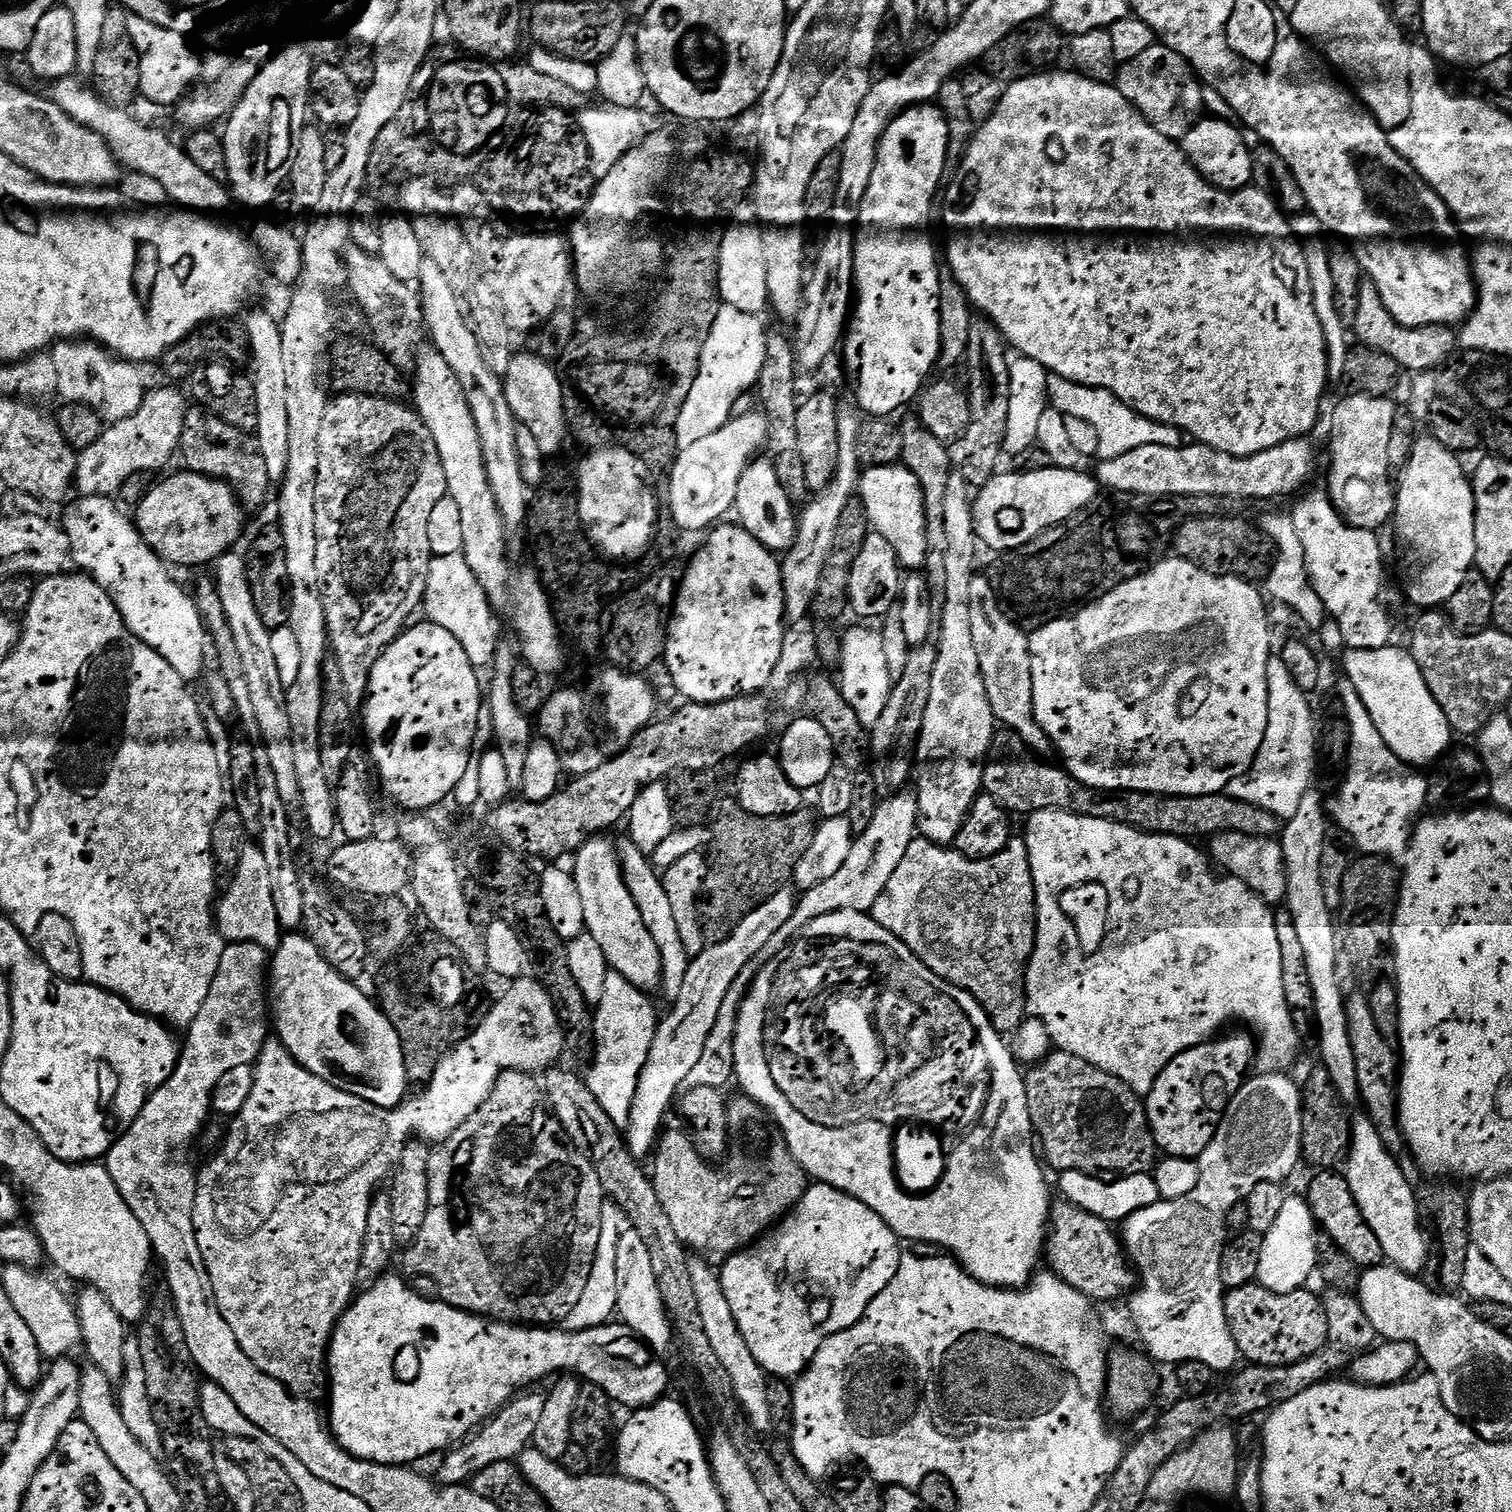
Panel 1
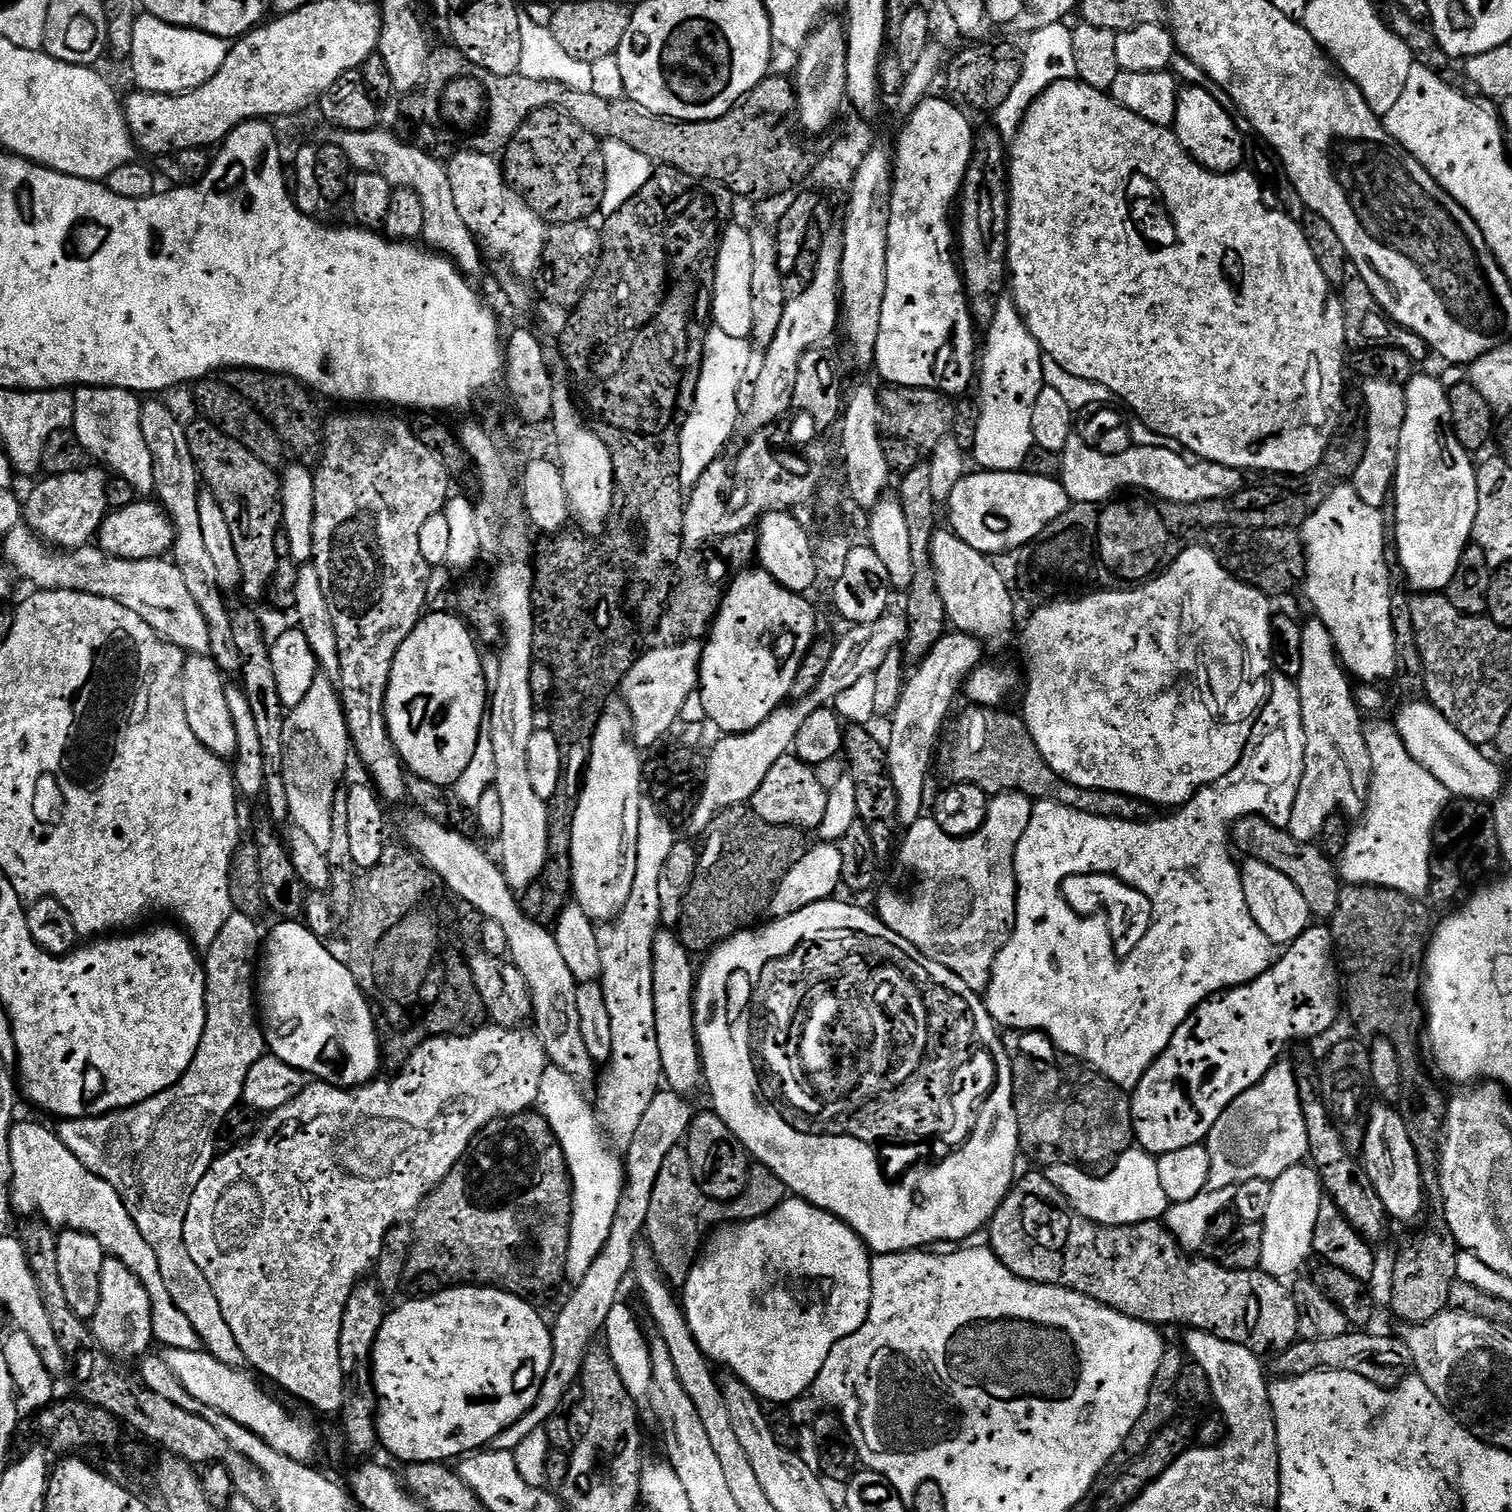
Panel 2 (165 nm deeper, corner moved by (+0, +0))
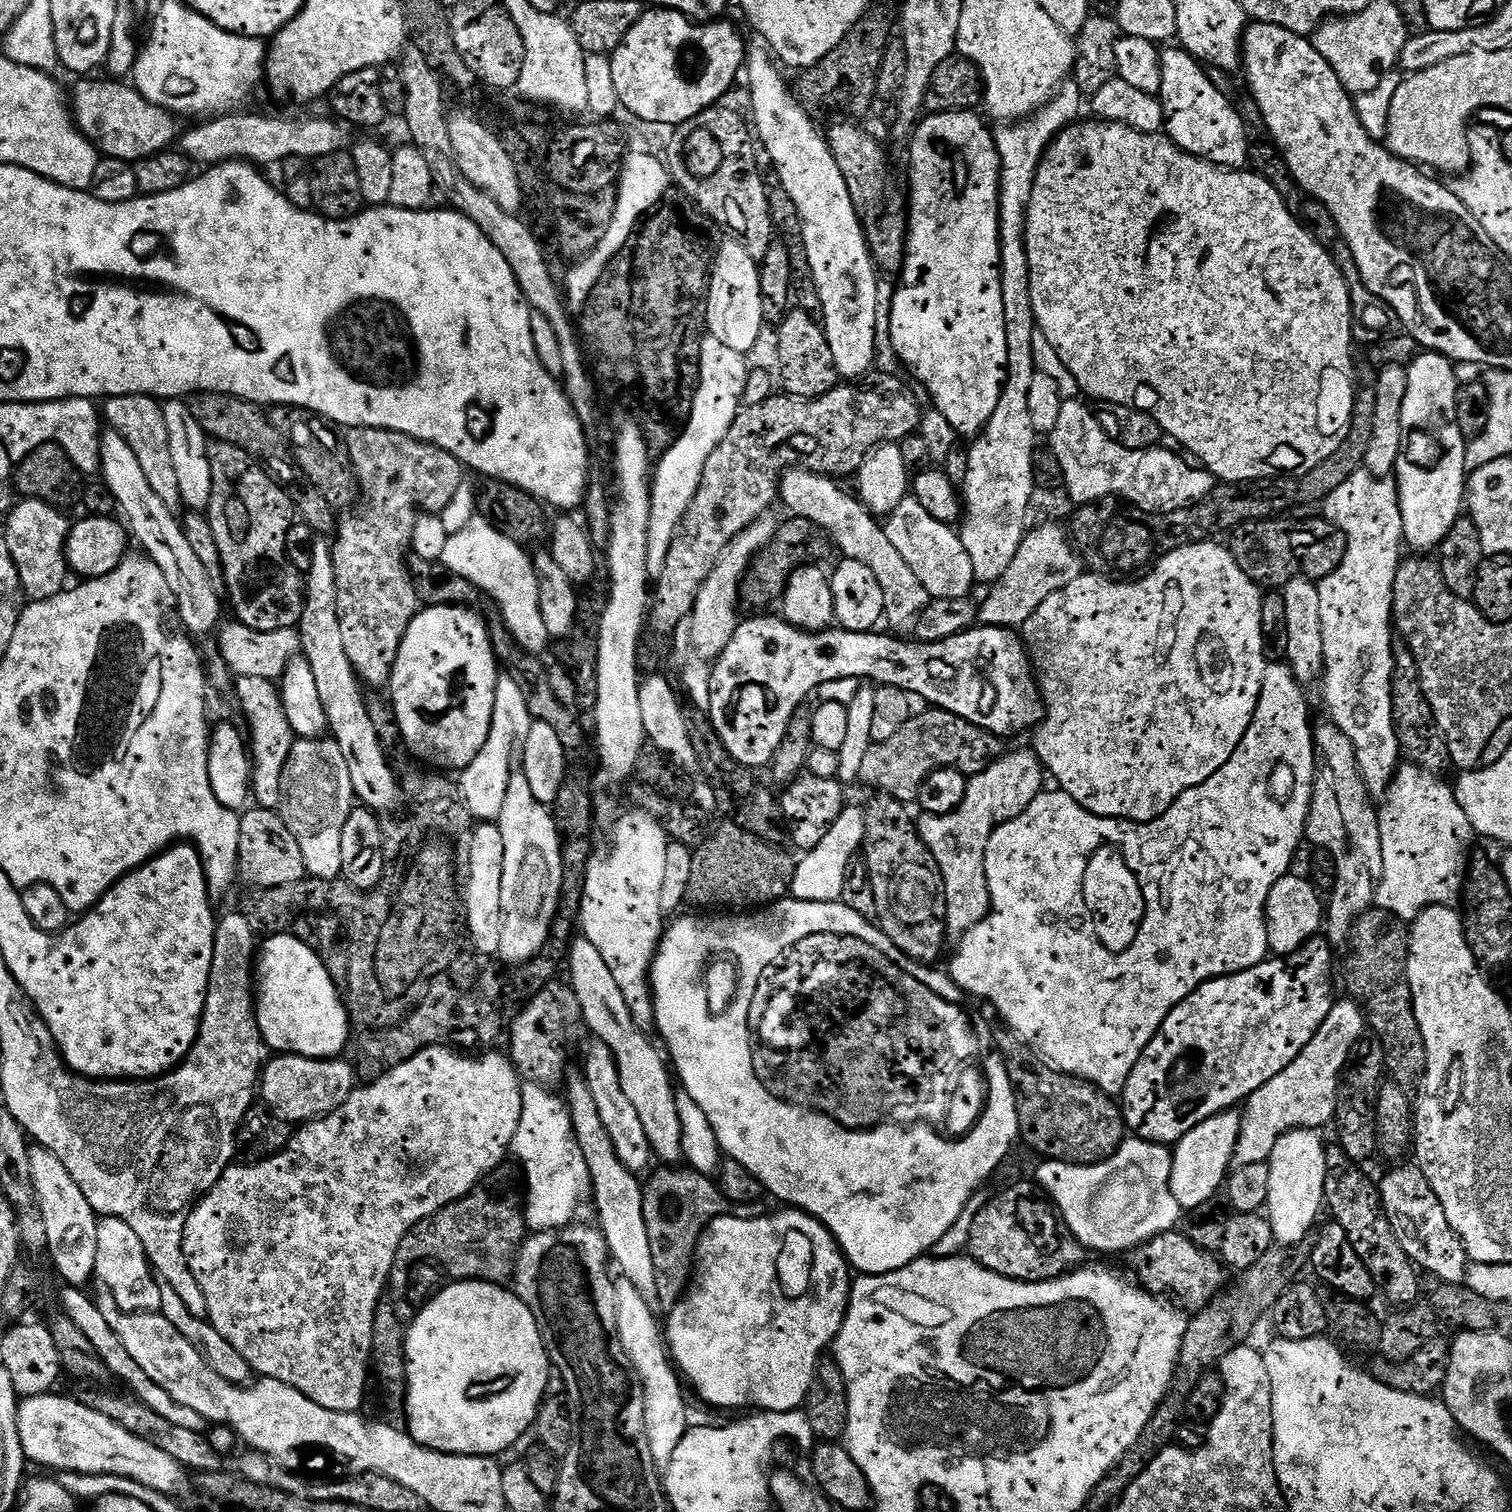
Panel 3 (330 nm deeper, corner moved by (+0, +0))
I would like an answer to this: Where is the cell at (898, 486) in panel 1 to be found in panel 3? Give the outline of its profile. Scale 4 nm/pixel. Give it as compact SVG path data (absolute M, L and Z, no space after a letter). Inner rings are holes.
M749 47L746 52L748 92L752 95L750 120L759 143L762 148L764 143L764 148L776 167L776 176L780 179L777 180L779 187L784 188L786 194L794 198L794 206L798 206L798 214L802 218L806 258L810 262L812 277L818 286L818 298L824 304L822 327L830 342L830 354L834 354L834 366L845 381L856 382L861 376L867 376L873 371L875 364L872 363L876 360L876 311L880 308L880 284L876 281L876 261L872 259L872 249L868 247L862 217L850 198L850 190L846 190L846 180L842 178L842 170L838 170L838 162L830 150L825 133L821 129L820 132L816 129L816 124L812 121L815 119L807 108L800 105L800 101L790 89L789 81L787 84L780 77L781 69L773 53L767 47L759 47Z

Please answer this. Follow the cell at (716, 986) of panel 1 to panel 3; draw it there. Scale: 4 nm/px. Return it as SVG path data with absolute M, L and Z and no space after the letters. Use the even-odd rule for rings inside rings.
M852 804L845 808L838 816L838 821L822 842L809 853L805 853L796 865L795 876L792 879L790 894L793 899L800 901L820 901L837 903L842 890L845 888L845 878L848 876L848 867L863 847L865 838L865 816L863 807Z

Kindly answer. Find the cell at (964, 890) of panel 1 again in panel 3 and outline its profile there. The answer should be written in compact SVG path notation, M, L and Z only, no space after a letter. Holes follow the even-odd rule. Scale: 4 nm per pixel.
M1035 751L1011 752L993 760L986 770L969 779L966 798L962 798L958 810L941 816L924 814L918 820L920 837L940 867L946 894L948 936L952 938L964 936L992 911L986 882L986 846L990 834L994 834L998 826L1018 818L1018 814L1022 814L1046 788L1046 769Z

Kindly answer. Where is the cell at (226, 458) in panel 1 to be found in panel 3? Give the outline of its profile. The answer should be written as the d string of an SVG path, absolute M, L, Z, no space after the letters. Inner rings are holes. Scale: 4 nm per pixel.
M212 442L208 445L208 453L214 490L210 494L206 515L210 522L210 530L214 530L214 542L218 542L218 554L222 558L224 571L226 600L227 603L228 600L232 603L232 608L236 611L235 619L254 630L263 632L296 628L304 609L306 580L297 572L286 554L286 534L294 523L291 495L287 491L284 493L276 485L279 483L261 467L256 457L251 456L246 450L233 444Z

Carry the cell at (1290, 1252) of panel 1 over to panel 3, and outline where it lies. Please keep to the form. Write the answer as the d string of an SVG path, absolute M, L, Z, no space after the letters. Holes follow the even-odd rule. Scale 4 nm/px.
M1298 1128L1295 1132L1287 1132L1278 1140L1272 1151L1271 1160L1267 1161L1270 1170L1270 1194L1266 1205L1266 1215L1272 1227L1272 1238L1277 1245L1295 1246L1305 1243L1309 1238L1308 1231L1317 1227L1316 1219L1325 1207L1324 1183L1326 1182L1326 1144L1319 1140L1315 1131Z

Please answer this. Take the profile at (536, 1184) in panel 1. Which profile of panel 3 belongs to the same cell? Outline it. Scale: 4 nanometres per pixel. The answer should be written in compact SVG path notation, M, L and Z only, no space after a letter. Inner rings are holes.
M497 1170L491 1176L485 1176L462 1199L448 1204L409 1230L398 1246L390 1280L393 1285L407 1285L410 1266L431 1262L442 1268L453 1281L485 1280L488 1284L503 1285L504 1279L515 1273L516 1259L520 1257L525 1239L521 1189L520 1192L516 1189L515 1182L504 1170Z

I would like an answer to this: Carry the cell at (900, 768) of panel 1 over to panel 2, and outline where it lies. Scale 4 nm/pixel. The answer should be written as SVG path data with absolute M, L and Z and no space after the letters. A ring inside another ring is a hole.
M926 462L914 466L914 470L899 477L900 493L898 499L902 514L906 514L906 527L910 534L910 551L914 557L914 582L906 589L908 596L908 639L902 645L902 651L909 661L919 662L925 654L946 634L946 606L942 594L938 594L936 571L932 565L932 534L937 531L936 511L938 505L930 491L930 466Z

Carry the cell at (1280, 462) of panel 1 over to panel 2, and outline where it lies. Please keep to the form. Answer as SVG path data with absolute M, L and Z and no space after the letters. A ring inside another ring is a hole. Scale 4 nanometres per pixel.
M1073 434L1070 442L1066 442L1062 459L1060 461L1059 481L1064 485L1069 501L1077 504L1102 504L1105 500L1115 497L1119 488L1145 488L1153 497L1161 496L1168 500L1169 505L1189 504L1190 502L1202 502L1203 500L1213 500L1229 495L1228 488L1229 473L1220 464L1210 464L1207 462L1192 462L1187 464L1179 451L1170 448L1142 448L1133 446L1126 454L1114 454L1107 456L1100 452L1099 447L1087 444L1080 437L1080 434Z

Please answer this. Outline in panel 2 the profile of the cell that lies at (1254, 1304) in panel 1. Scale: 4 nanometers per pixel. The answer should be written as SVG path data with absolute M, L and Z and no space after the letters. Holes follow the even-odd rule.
M1032 1170L1036 1172L1028 1172L1019 1177L1012 1185L1012 1191L1008 1193L1008 1197L998 1206L998 1210L992 1215L992 1219L990 1223L987 1225L986 1233L988 1232L988 1240L987 1243L990 1245L992 1249L992 1253L997 1256L1001 1262L1006 1266L1006 1270L1010 1270L1017 1276L1018 1278L1022 1278L1023 1280L1029 1280L1031 1284L1049 1284L1050 1286L1054 1286L1055 1288L1065 1288L1066 1290L1070 1290L1071 1292L1077 1292L1078 1294L1082 1294L1083 1296L1090 1297L1094 1302L1098 1302L1099 1304L1105 1304L1107 1308L1113 1308L1114 1310L1118 1310L1122 1314L1126 1314L1130 1318L1134 1318L1135 1320L1141 1320L1142 1322L1146 1322L1147 1324L1151 1324L1153 1326L1165 1326L1164 1324L1189 1324L1187 1327L1189 1329L1198 1331L1198 1332L1209 1332L1210 1334L1214 1334L1218 1338L1222 1338L1223 1340L1229 1340L1230 1342L1234 1342L1238 1346L1242 1346L1243 1348L1249 1348L1252 1352L1257 1354L1265 1354L1264 1352L1272 1352L1271 1354L1279 1354L1285 1352L1291 1344L1296 1343L1299 1334L1300 1334L1300 1314L1298 1312L1298 1306L1296 1305L1295 1295L1290 1291L1289 1285L1288 1288L1287 1283L1281 1282L1277 1277L1268 1275L1267 1272L1263 1270L1257 1270L1251 1272L1250 1270L1234 1270L1230 1271L1229 1268L1223 1268L1221 1264L1219 1264L1215 1259L1212 1260L1196 1260L1200 1258L1193 1258L1189 1253L1185 1252L1183 1248L1181 1248L1180 1243L1176 1241L1176 1237L1172 1235L1171 1232L1168 1231L1167 1227L1160 1220L1147 1220L1146 1222L1138 1222L1137 1224L1095 1224L1092 1220L1088 1220L1082 1214L1078 1214L1075 1208L1072 1207L1072 1203L1069 1202L1068 1199L1064 1197L1060 1192L1060 1188L1058 1186L1054 1186L1054 1182L1050 1182L1048 1180L1047 1175L1043 1171L1040 1170Z

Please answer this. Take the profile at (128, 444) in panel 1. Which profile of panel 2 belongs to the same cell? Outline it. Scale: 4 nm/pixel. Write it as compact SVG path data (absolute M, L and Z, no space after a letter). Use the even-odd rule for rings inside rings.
M85 466L79 472L61 476L48 476L29 494L28 500L26 496L23 501L23 519L49 546L60 550L83 548L91 541L88 540L91 536L93 539L99 533L100 523L110 511L106 502L108 481L109 477L96 466Z

